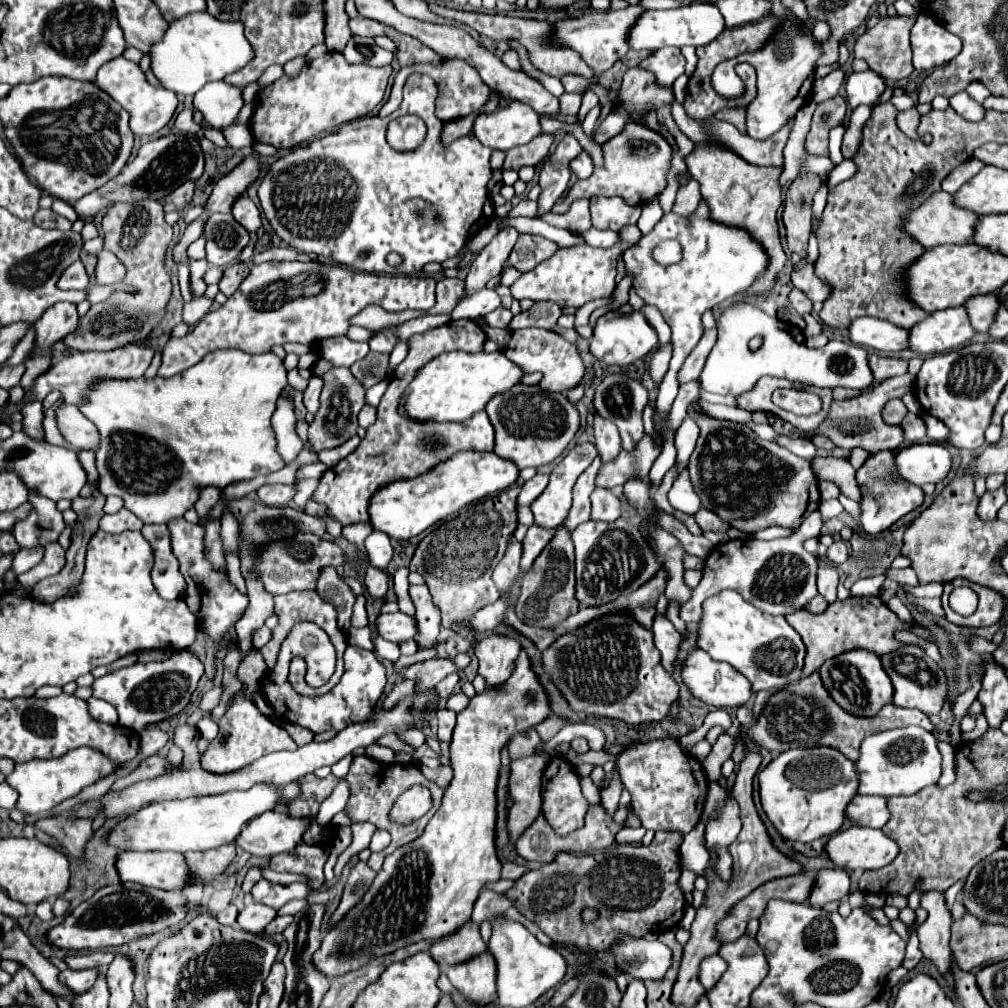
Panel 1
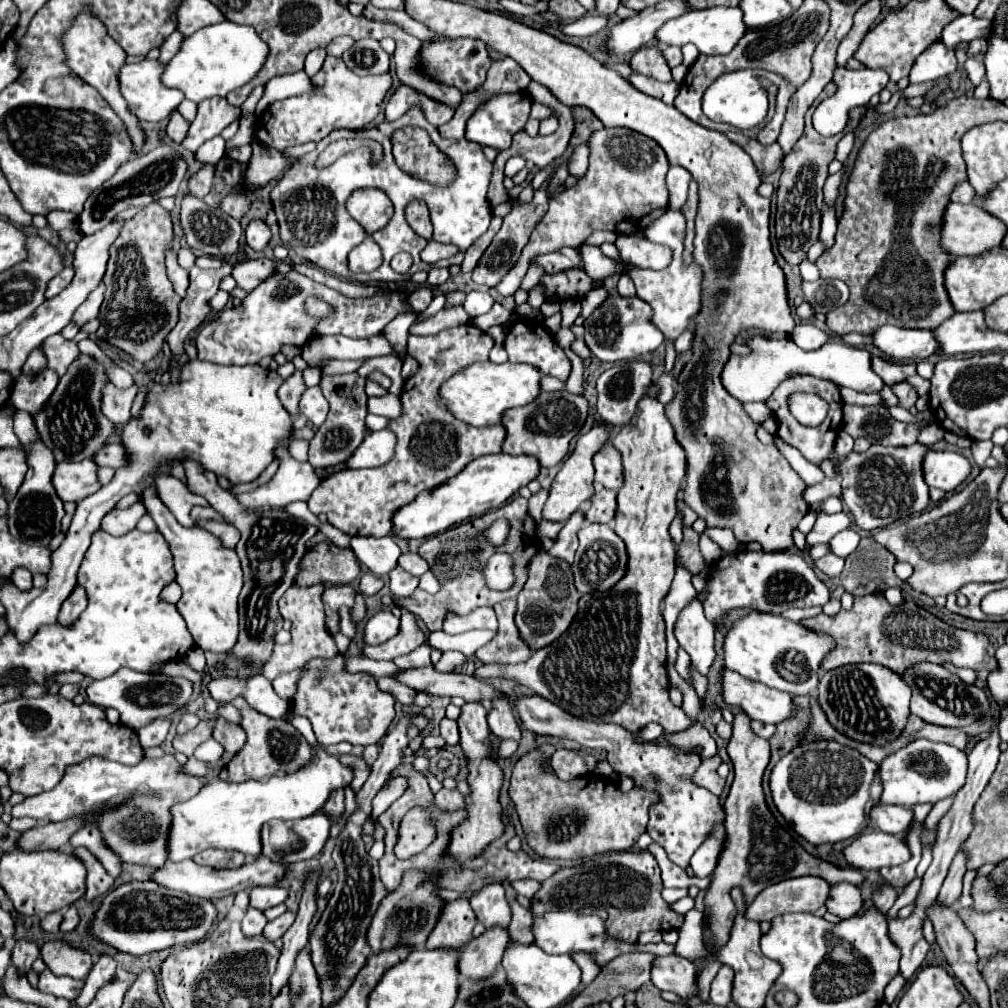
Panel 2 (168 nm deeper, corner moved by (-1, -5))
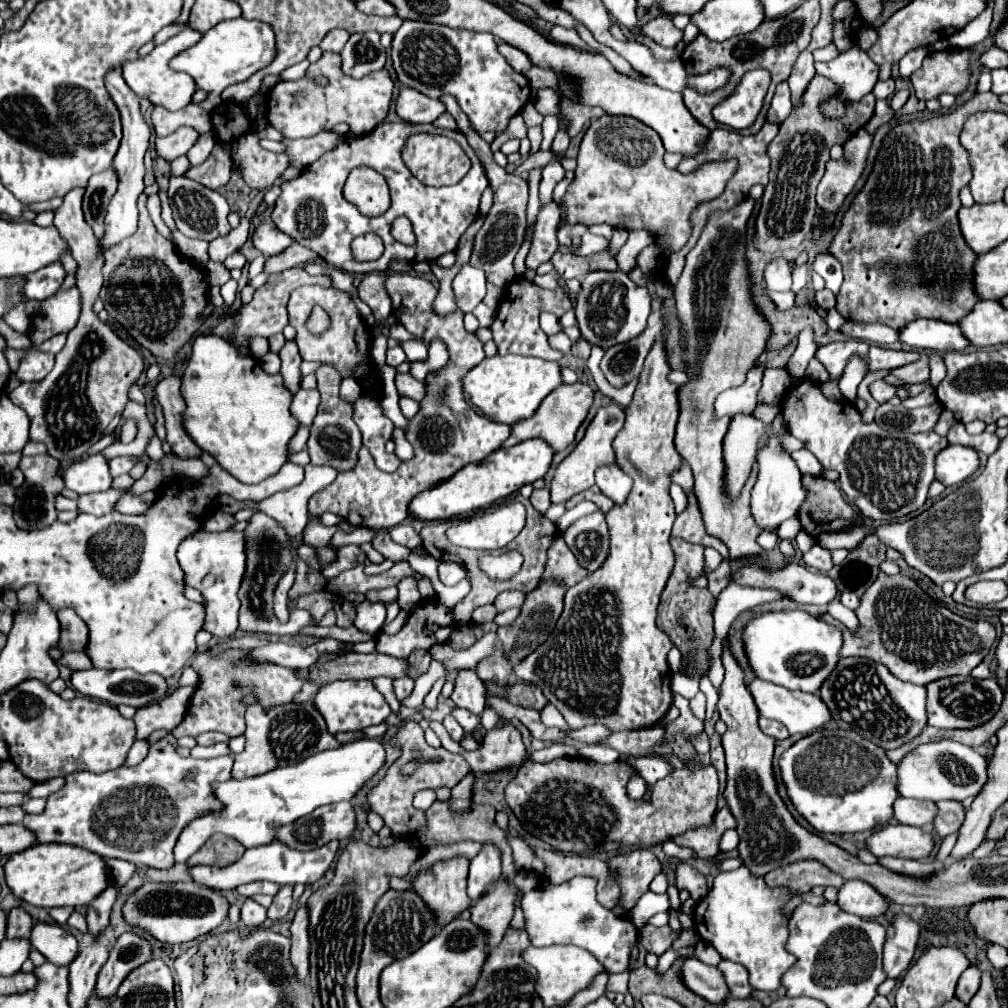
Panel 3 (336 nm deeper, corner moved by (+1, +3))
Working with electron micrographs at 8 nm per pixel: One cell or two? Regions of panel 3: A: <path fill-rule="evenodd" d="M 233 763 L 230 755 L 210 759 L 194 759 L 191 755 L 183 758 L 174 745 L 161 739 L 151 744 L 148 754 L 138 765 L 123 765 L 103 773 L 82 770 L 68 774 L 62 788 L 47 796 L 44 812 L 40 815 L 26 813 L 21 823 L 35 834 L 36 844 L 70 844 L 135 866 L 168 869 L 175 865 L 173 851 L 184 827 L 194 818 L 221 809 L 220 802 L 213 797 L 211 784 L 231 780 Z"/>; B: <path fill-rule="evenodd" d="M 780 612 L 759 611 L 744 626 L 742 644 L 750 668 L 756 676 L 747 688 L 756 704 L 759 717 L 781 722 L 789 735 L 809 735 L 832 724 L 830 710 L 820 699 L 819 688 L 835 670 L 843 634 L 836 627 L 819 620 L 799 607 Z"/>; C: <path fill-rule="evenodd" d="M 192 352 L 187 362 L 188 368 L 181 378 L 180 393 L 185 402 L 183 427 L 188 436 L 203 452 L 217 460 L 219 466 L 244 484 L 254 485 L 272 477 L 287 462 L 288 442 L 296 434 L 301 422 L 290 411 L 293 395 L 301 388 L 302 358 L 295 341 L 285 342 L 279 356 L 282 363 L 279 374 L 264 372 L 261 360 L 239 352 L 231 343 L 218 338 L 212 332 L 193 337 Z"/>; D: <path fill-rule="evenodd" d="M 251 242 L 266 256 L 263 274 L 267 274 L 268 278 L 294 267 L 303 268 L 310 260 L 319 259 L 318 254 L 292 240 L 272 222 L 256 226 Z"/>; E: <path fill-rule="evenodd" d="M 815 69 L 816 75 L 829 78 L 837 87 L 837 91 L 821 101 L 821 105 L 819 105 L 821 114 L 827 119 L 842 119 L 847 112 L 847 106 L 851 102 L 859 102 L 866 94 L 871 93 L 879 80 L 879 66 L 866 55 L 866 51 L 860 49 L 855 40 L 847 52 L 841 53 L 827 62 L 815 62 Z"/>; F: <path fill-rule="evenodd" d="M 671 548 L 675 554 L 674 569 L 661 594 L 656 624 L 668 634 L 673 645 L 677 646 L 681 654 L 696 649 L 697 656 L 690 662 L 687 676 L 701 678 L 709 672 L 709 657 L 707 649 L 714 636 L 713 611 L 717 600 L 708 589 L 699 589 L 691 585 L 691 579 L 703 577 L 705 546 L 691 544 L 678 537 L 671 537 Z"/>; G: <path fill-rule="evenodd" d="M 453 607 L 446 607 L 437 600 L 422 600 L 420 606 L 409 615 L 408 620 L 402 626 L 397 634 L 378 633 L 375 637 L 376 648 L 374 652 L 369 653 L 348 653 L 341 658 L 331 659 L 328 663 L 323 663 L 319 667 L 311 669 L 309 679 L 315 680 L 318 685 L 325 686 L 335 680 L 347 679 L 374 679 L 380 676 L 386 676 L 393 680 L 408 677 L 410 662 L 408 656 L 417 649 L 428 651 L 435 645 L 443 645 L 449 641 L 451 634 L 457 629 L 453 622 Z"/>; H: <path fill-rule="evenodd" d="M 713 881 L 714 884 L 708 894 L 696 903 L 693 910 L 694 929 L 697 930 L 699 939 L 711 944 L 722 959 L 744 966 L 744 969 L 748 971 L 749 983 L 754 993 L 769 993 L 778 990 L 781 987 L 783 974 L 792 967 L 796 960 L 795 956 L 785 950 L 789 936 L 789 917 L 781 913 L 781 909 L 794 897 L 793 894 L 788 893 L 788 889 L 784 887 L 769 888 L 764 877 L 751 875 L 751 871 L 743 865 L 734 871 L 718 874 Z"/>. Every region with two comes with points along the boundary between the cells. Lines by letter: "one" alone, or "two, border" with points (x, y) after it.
A: one
B: two, border (756, 678), (772, 681), (789, 689), (800, 689), (802, 691), (818, 693)
C: two, border (279, 372), (283, 385), (292, 395)
D: two, border (294, 242), (281, 252), (266, 257)
E: one
F: one
G: two, border (374, 651), (387, 653), (390, 656), (406, 660)
H: one

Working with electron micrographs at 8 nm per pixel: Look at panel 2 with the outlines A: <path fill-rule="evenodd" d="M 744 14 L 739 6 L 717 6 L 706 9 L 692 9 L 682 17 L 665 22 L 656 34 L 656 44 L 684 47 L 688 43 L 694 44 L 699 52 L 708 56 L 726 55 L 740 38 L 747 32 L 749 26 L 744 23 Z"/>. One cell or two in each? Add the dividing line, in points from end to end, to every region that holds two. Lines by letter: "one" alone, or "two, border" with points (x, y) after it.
A: one

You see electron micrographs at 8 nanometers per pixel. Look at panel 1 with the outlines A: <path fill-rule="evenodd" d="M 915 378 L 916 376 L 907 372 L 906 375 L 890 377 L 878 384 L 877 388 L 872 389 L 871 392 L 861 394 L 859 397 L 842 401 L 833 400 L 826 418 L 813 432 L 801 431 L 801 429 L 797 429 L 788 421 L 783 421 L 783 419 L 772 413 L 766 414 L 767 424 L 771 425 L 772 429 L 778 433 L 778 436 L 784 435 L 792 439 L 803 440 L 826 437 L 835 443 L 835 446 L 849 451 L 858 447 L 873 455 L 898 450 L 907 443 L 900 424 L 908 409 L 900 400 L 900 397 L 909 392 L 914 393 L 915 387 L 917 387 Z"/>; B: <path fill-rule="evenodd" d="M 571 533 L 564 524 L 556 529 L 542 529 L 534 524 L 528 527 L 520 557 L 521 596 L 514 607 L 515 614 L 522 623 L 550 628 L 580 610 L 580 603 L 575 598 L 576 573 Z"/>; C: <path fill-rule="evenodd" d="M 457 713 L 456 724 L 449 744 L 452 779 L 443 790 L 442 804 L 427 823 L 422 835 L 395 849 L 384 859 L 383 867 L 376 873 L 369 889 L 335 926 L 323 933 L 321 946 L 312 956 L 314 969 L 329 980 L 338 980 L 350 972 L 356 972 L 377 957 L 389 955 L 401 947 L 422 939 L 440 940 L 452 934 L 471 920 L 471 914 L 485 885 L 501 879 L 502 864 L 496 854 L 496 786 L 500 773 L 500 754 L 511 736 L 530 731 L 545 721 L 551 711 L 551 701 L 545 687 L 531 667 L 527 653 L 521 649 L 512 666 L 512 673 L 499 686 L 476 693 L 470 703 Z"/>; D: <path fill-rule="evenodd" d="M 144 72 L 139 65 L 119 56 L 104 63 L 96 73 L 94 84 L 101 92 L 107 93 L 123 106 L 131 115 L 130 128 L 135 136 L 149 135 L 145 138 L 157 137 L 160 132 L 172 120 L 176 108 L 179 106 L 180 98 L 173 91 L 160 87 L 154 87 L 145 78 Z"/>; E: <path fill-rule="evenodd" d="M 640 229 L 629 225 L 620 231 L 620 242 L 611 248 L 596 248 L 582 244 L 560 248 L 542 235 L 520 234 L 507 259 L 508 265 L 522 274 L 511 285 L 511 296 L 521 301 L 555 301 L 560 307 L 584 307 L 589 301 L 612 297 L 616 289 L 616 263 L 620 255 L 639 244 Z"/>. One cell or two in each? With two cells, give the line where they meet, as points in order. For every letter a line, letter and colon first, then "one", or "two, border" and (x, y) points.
A: two, border (899, 398), (889, 400), (881, 410), (881, 417), (887, 424), (899, 425)
B: two, border (554, 529), (552, 537), (534, 558), (528, 570), (521, 575)
C: one
D: one
E: two, border (559, 247), (552, 255), (539, 262), (533, 268), (521, 273)

